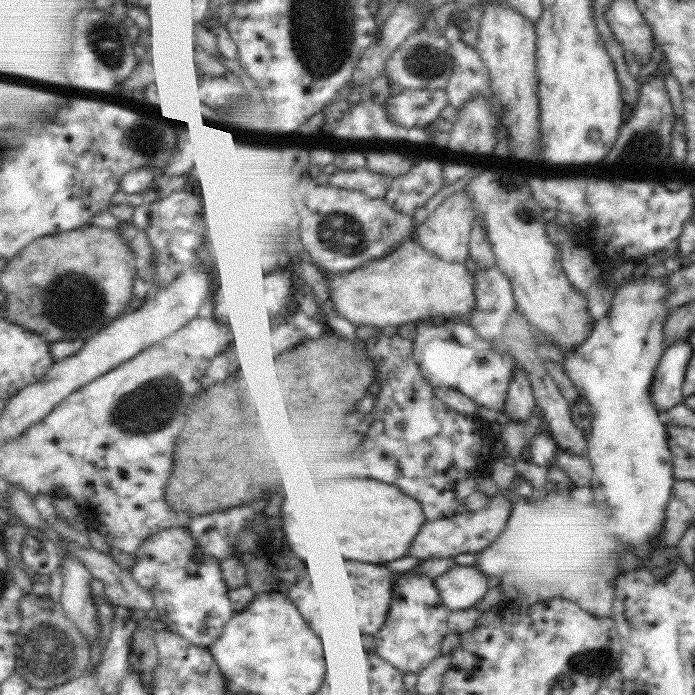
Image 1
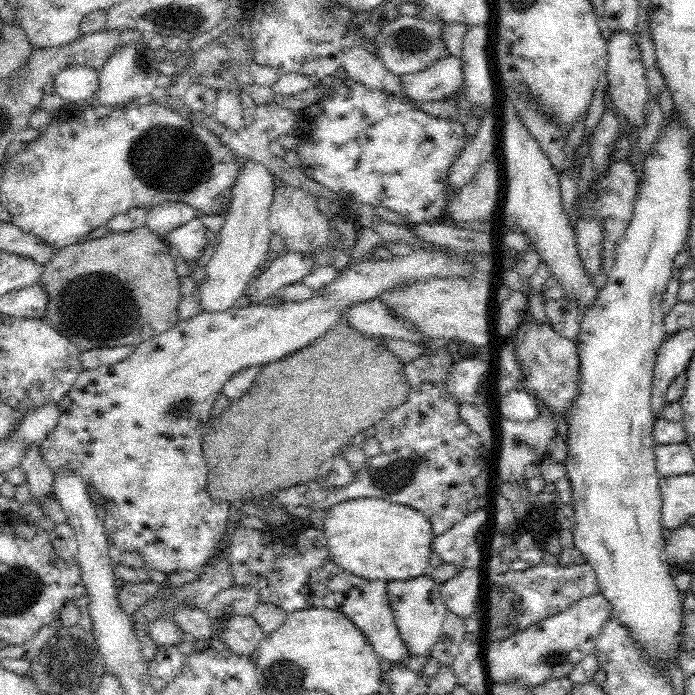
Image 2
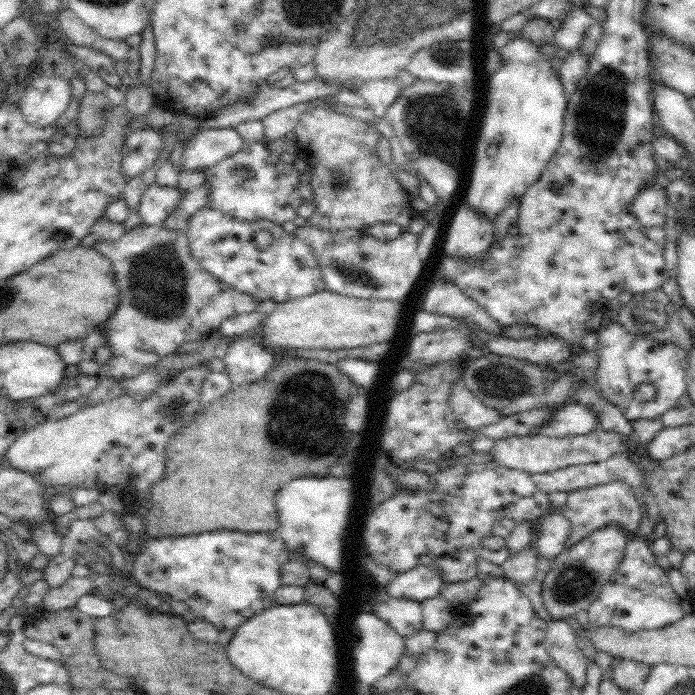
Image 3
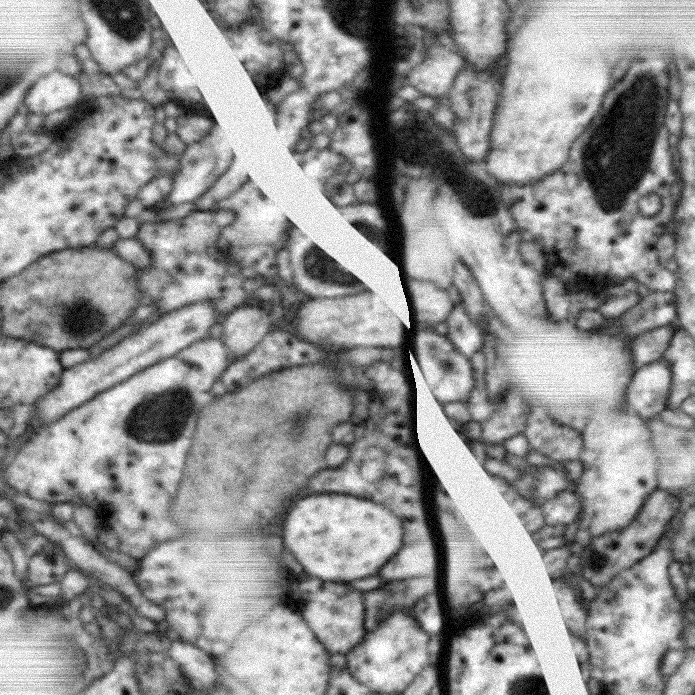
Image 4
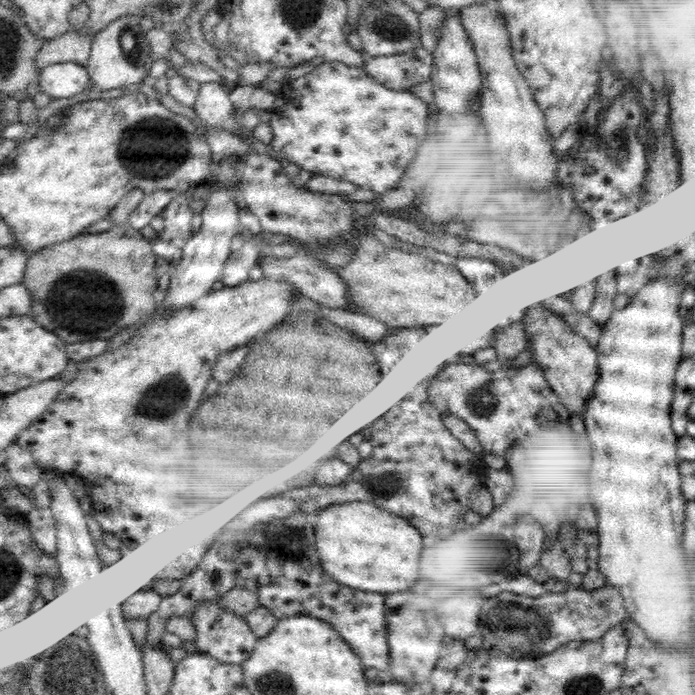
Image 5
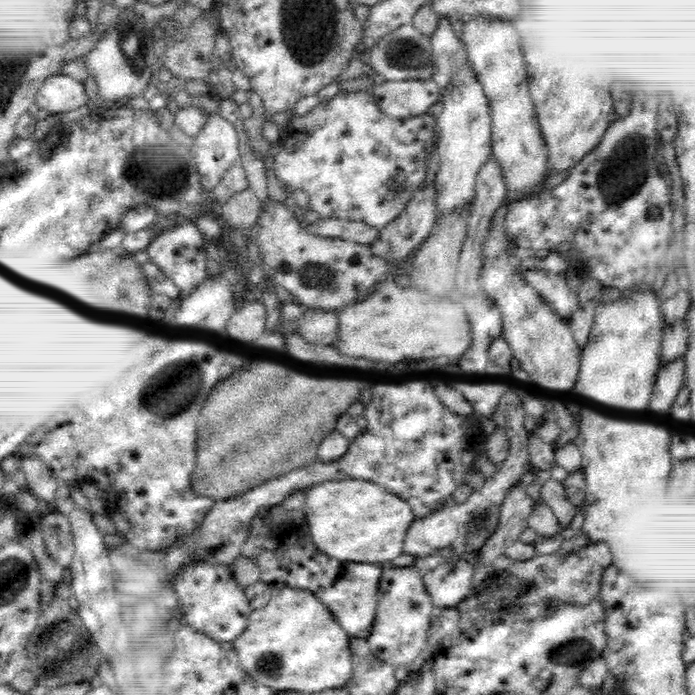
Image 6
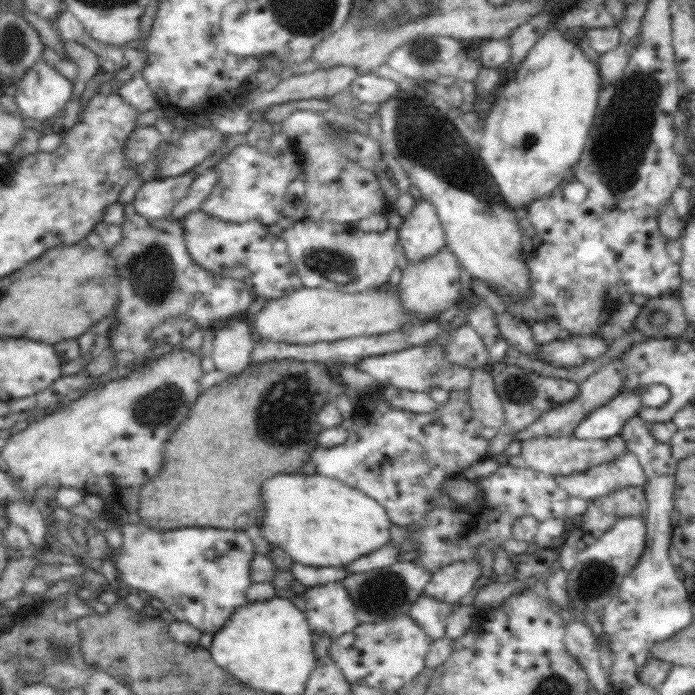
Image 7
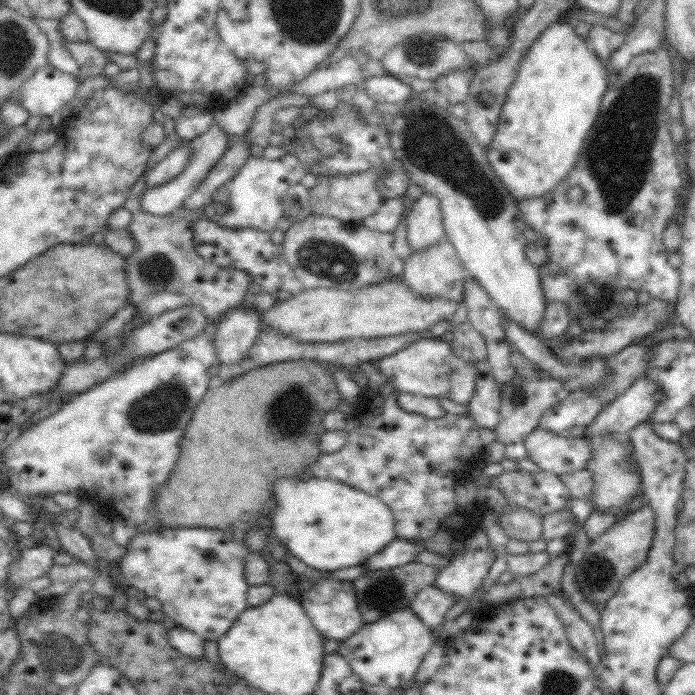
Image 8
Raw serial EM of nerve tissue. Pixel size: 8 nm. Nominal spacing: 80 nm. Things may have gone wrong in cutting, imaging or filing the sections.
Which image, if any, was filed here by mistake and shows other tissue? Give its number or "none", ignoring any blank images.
none

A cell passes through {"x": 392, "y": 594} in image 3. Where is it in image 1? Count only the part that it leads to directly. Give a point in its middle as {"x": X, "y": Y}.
{"x": 495, "y": 560}

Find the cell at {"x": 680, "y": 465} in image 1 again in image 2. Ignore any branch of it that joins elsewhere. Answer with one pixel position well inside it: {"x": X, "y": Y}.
{"x": 673, "y": 459}

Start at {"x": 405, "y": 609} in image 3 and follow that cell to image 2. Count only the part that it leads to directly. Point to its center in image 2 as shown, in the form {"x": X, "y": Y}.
{"x": 461, "y": 594}

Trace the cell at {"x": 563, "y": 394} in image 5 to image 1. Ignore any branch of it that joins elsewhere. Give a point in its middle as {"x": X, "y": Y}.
{"x": 501, "y": 195}

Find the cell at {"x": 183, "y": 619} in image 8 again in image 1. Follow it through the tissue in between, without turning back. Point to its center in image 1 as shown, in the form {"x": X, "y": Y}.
{"x": 191, "y": 596}

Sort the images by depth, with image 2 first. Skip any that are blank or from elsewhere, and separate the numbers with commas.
2, 5, 6, 1, 4, 8, 7, 3

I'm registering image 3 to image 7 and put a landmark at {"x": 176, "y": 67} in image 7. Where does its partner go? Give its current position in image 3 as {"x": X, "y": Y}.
{"x": 185, "y": 69}

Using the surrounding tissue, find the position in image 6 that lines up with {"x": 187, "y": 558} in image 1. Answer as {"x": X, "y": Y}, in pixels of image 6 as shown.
{"x": 204, "y": 549}

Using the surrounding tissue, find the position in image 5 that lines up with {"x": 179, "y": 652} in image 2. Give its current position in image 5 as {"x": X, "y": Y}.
{"x": 174, "y": 663}

